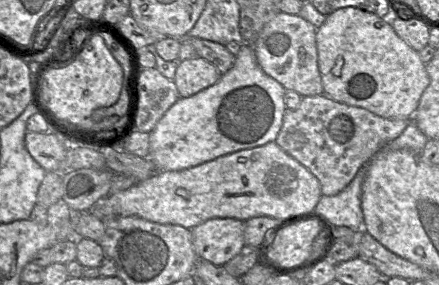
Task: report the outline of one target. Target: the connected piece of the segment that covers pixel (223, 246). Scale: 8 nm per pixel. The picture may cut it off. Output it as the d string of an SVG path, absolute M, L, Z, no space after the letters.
M212 218L192 228L192 241L198 258L224 266L245 246L244 223L233 218Z

